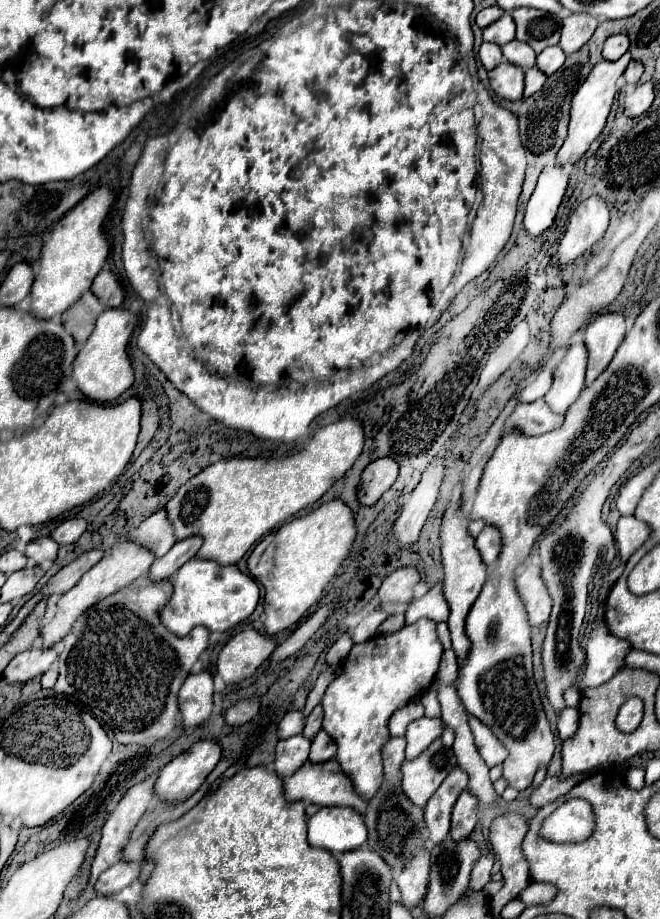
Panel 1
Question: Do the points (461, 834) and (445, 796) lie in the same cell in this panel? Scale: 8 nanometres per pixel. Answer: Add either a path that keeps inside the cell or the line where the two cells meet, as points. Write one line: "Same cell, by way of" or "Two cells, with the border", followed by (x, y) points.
Two cells, with the border (448, 837), (450, 832), (450, 825), (452, 822), (452, 811), (454, 805), (457, 803), (459, 796), (462, 795), (464, 791), (467, 790)

